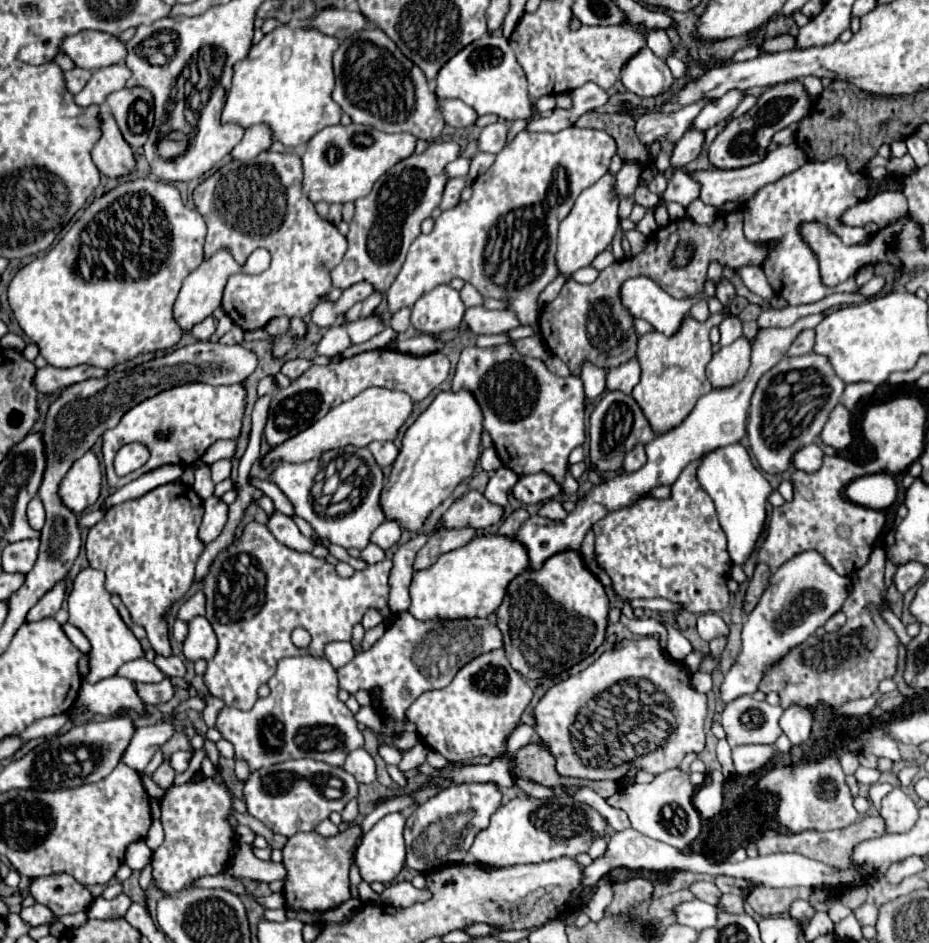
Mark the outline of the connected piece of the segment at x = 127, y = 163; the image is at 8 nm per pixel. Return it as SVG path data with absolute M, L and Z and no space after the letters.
M101 110L99 114L103 134L93 148L93 162L101 174L107 178L121 178L135 170L135 152L123 140L111 110Z

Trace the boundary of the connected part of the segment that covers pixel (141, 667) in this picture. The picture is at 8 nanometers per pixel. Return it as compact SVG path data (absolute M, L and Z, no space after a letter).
M137 658L133 662L127 662L119 668L119 676L129 678L131 682L143 682L143 684L157 684L163 682L167 676L155 668L155 662L149 662L145 658Z

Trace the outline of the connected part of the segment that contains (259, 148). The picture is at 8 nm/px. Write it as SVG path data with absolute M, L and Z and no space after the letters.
M255 124L251 128L247 128L243 140L233 148L233 158L247 162L251 158L255 158L257 154L261 154L263 150L269 150L269 146L273 144L271 140L271 128L267 128L267 124Z

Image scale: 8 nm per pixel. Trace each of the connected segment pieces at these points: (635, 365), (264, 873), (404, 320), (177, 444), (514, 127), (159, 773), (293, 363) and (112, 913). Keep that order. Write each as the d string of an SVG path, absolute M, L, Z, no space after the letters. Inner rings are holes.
M633 358L627 364L611 368L607 372L607 390L621 390L625 394L631 394L631 390L639 382L639 376L641 376L641 368L639 362Z
M237 842L235 846L235 856L231 860L231 868L227 870L235 878L253 878L261 882L273 882L273 880L283 880L286 870L282 863L265 862L259 860L249 844Z
M401 308L397 314L393 314L389 324L397 334L401 334L401 332L405 332L409 328L409 314L411 314L411 308Z
M193 382L193 384L175 386L153 398L143 400L141 404L131 408L115 428L103 434L103 460L105 460L109 486L121 488L127 482L165 464L179 464L179 466L193 464L217 440L237 440L241 434L241 422L243 422L245 404L247 404L245 398L247 398L247 390L243 384L211 386L211 384ZM129 442L147 444L151 458L145 466L121 478L113 470L113 460L117 450Z
M535 103L532 104L533 104L533 116L531 116L529 120L515 120L512 122L510 129L508 131L506 144L509 143L517 135L517 133L522 131L526 127L526 125L529 122L531 122L531 120L533 120L535 116L538 114Z
M163 760L163 764L155 770L155 774L153 774L153 778L161 784L161 786L169 786L171 782L173 782L173 778L175 778L175 770L173 770L173 766L171 766L171 762L169 760Z
M293 358L293 360L287 360L281 368L281 372L293 380L297 380L309 366L312 366L313 362L307 360L307 358Z
M119 894L113 900L105 900L105 898L95 898L93 904L87 910L89 918L99 918L99 920L109 920L109 918L123 918L127 908L131 906L131 900L125 894Z

